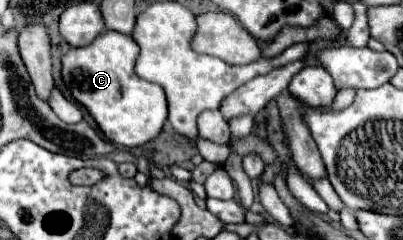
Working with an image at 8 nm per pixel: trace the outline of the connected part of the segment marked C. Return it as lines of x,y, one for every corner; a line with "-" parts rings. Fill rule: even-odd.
106,30
92,44
72,48
62,56
62,78
72,96
94,116
108,140
126,148
158,138
168,118
168,102
162,86
134,74
138,54
140,48
132,36

